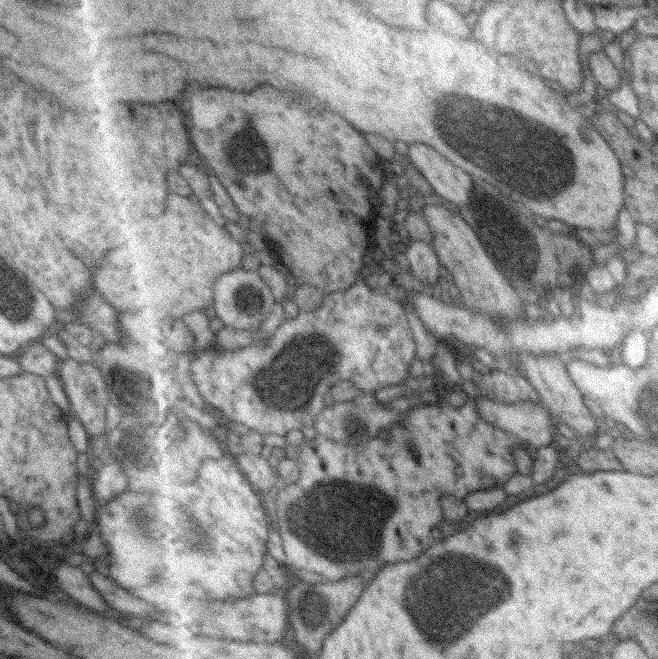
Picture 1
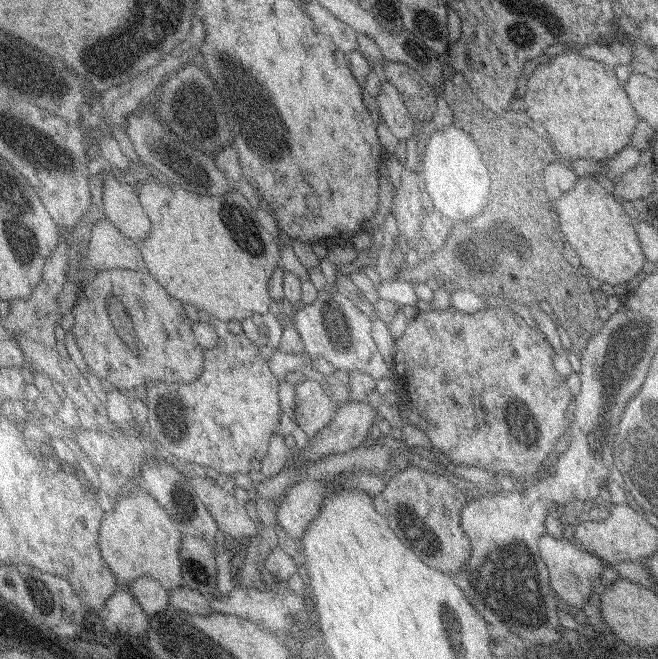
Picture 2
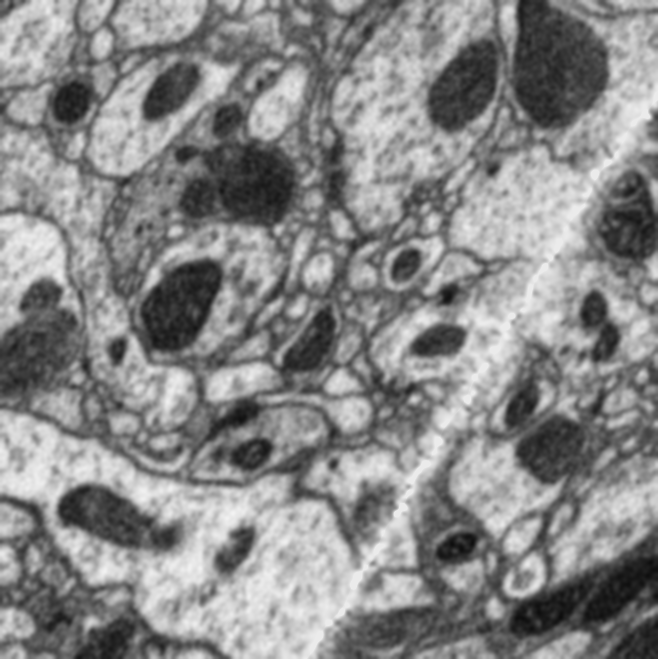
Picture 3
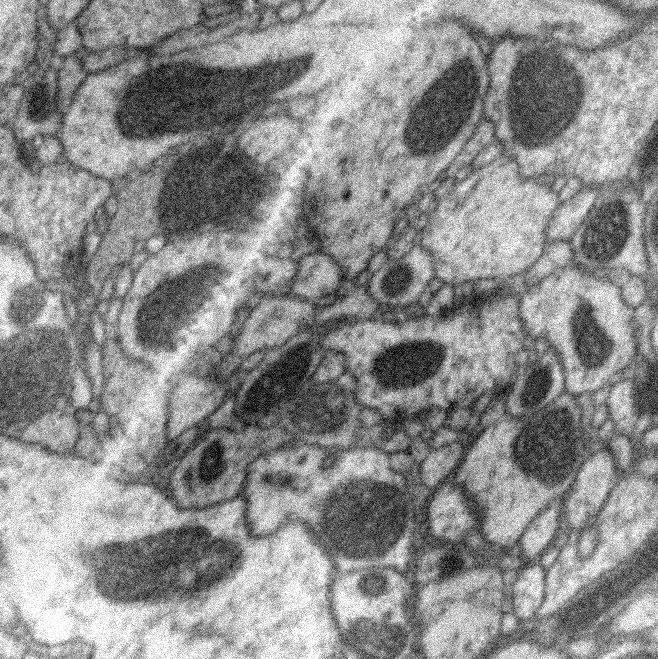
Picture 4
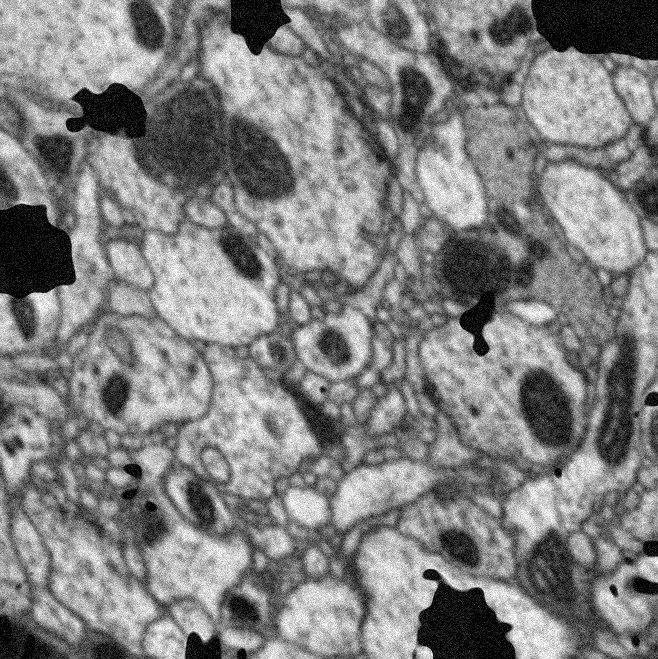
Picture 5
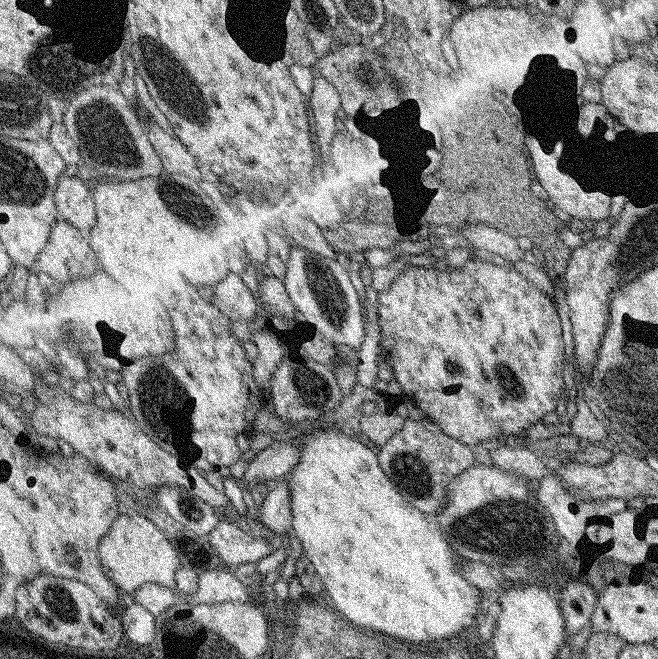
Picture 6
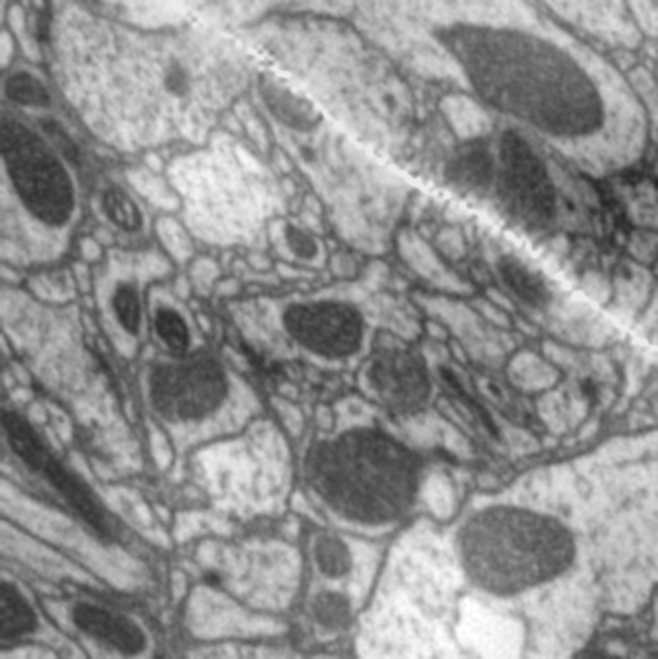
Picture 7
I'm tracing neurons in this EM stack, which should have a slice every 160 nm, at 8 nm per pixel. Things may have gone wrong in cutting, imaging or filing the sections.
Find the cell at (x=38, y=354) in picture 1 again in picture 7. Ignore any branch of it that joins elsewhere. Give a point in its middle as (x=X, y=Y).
(x=59, y=287)

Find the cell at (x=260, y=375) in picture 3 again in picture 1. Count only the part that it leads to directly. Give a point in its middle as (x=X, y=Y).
(x=528, y=422)

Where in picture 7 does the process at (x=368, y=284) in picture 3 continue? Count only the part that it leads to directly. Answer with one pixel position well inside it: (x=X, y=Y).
(x=410, y=248)

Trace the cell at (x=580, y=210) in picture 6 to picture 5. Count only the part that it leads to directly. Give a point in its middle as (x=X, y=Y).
(x=595, y=219)

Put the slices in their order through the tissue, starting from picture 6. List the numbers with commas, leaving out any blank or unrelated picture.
6, 2, 5, 3, 4, 7, 1

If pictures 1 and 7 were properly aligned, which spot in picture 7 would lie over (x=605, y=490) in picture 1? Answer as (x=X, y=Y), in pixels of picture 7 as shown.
(x=647, y=443)

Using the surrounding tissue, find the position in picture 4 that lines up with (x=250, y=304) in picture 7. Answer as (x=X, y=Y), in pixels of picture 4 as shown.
(x=470, y=335)

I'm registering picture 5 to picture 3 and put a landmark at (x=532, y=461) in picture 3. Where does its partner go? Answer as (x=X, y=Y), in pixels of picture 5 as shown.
(x=174, y=524)

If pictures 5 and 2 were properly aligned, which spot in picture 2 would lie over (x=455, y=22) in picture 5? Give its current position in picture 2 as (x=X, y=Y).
(x=472, y=11)

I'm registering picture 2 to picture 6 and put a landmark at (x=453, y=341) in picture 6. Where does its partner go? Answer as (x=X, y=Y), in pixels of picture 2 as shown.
(x=465, y=388)

